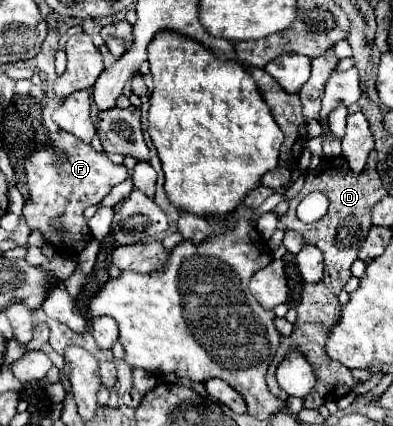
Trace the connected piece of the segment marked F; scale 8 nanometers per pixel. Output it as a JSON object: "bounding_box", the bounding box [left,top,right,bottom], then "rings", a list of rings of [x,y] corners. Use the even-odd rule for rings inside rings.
{"bounding_box":[23,131,129,255],"rings":[[[59,131],[51,145],[35,151],[25,161],[25,175],[29,199],[23,205],[23,215],[27,219],[27,225],[29,229],[39,231],[45,241],[55,245],[55,249],[63,255],[81,253],[93,239],[83,211],[89,205],[99,205],[113,185],[129,177],[125,165],[109,161],[105,153],[97,153],[91,145],[65,131]],[[53,219],[59,219],[61,227],[53,227]]]}

